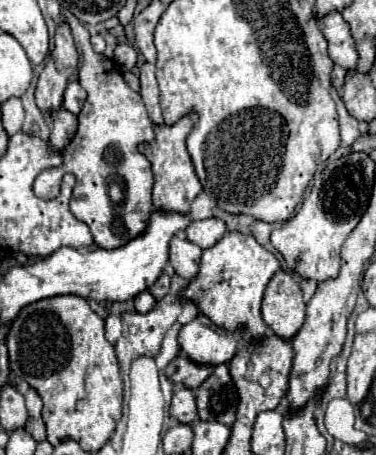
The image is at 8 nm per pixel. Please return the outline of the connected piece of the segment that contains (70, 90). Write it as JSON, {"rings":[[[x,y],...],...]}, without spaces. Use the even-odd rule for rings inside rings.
{"rings":[[[76,80],[70,82],[66,92],[64,92],[64,104],[62,104],[62,108],[70,110],[72,114],[80,114],[84,102],[86,102],[86,90],[80,86],[80,82],[76,82]]]}

